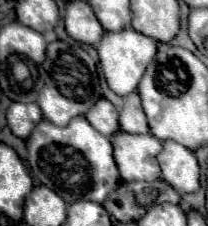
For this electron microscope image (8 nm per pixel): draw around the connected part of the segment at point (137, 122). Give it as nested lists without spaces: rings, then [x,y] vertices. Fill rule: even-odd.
[[[131,93],[125,97],[125,107],[119,113],[119,125],[121,131],[127,133],[149,133],[149,125],[147,125],[147,117],[143,113],[141,107],[141,99],[137,93]]]

